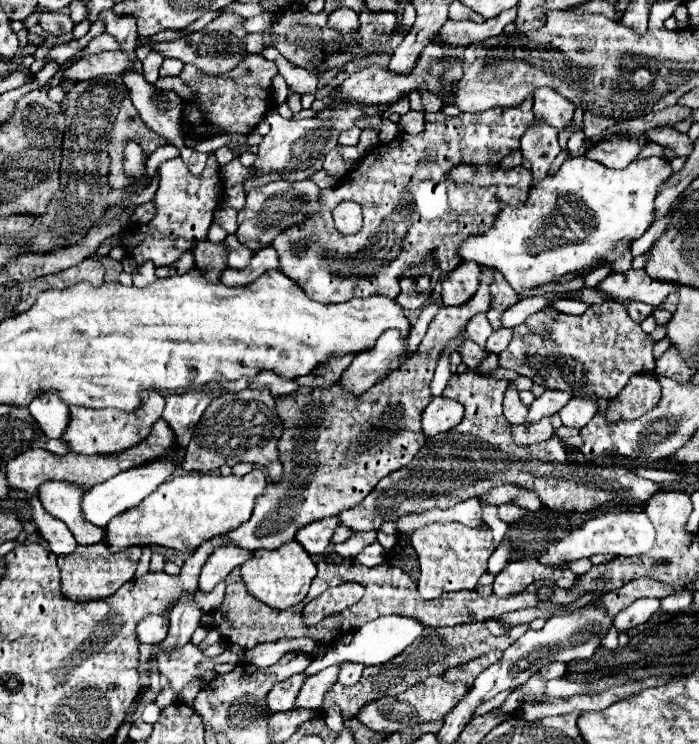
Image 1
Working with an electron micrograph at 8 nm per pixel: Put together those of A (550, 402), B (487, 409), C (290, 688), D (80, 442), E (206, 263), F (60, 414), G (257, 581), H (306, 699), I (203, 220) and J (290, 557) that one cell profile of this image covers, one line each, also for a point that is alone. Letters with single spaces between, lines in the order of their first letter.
A
B
C
D
E
F
G J
H
I

